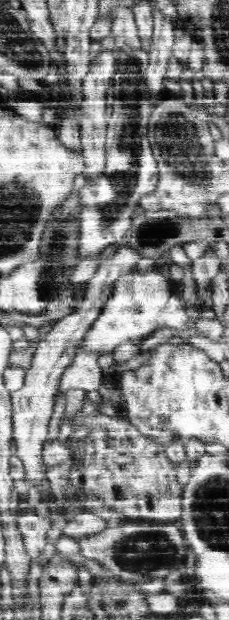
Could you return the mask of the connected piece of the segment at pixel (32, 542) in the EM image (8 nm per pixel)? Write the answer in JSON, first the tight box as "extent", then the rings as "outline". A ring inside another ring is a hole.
{"extent":[17,509,51,558],"outline":[[[33,509],[31,510],[17,510],[17,526],[23,534],[25,540],[25,548],[29,552],[31,558],[37,558],[45,552],[47,548],[47,530],[51,526],[49,520],[37,516]]]}

